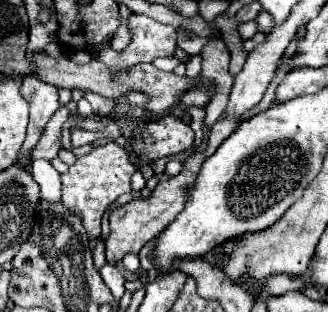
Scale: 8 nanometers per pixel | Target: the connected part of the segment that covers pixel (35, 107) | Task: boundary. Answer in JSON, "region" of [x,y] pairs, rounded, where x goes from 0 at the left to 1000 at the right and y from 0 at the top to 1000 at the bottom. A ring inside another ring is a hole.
{"region":[[[110,237],[73,244],[61,288],[67,288],[67,308],[91,327],[91,397],[85,397],[79,449],[61,481],[61,526],[85,532],[91,526],[85,487],[104,474],[104,462],[128,436],[152,372],[183,346],[183,327],[177,327],[177,282],[146,263],[128,263]]]}

